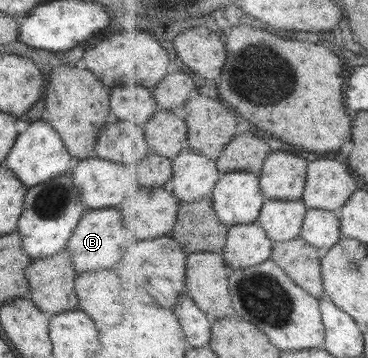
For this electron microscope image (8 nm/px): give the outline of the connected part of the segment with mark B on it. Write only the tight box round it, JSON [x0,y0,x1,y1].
[66,209,139,273]

